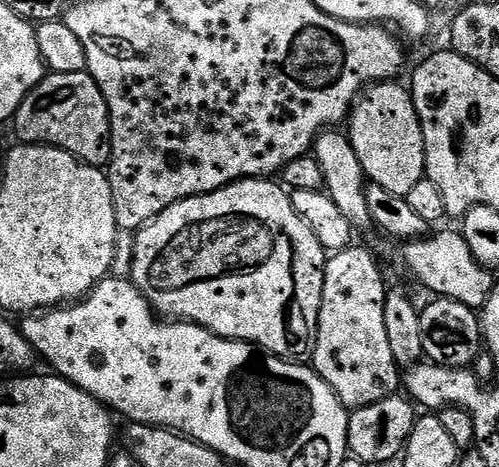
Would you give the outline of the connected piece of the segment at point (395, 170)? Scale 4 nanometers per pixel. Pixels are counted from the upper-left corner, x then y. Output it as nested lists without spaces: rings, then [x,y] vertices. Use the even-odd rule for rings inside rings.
[[[402,82],[376,83],[360,94],[351,108],[349,138],[368,180],[389,193],[406,196],[425,177],[425,141],[411,92]]]

